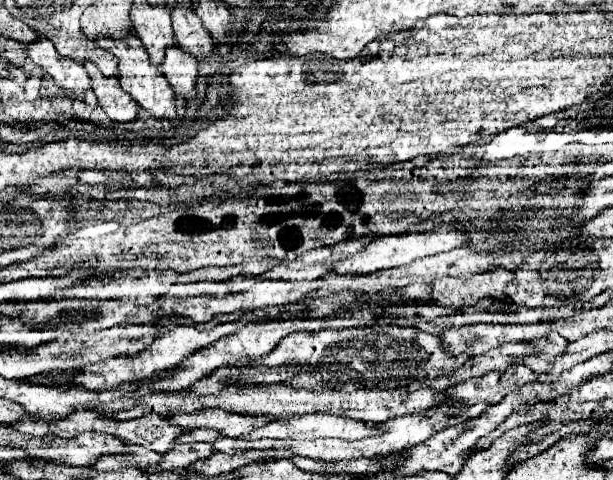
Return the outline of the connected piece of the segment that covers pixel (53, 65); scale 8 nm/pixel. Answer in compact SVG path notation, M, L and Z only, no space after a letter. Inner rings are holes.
M41 38L37 42L27 44L27 56L39 64L61 88L71 92L85 92L91 88L91 80L83 68L83 64L63 58L51 44L51 40Z

